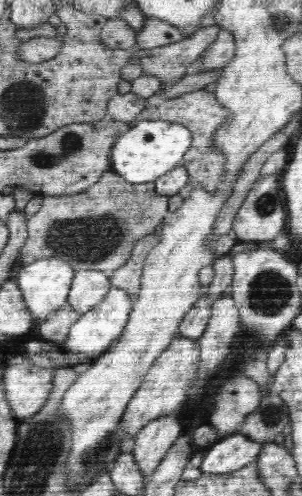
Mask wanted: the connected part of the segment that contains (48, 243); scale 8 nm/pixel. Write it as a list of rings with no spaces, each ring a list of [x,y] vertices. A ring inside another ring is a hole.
[[[106,171],[84,192],[42,196],[38,212],[27,217],[29,235],[20,249],[20,262],[28,265],[40,258],[57,258],[80,272],[98,268],[92,264],[108,258],[108,270],[116,270],[131,258],[135,244],[164,222],[167,210],[168,196],[156,194],[154,183],[130,183],[115,171]]]

